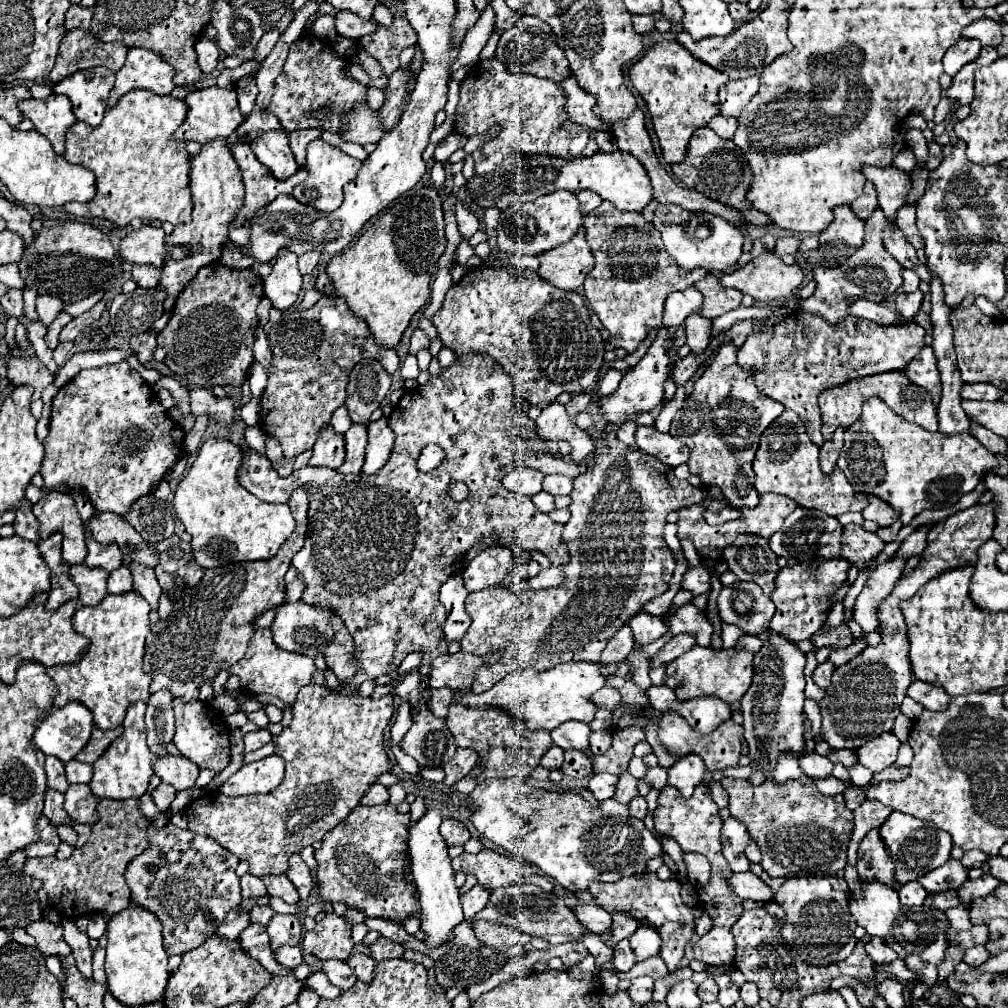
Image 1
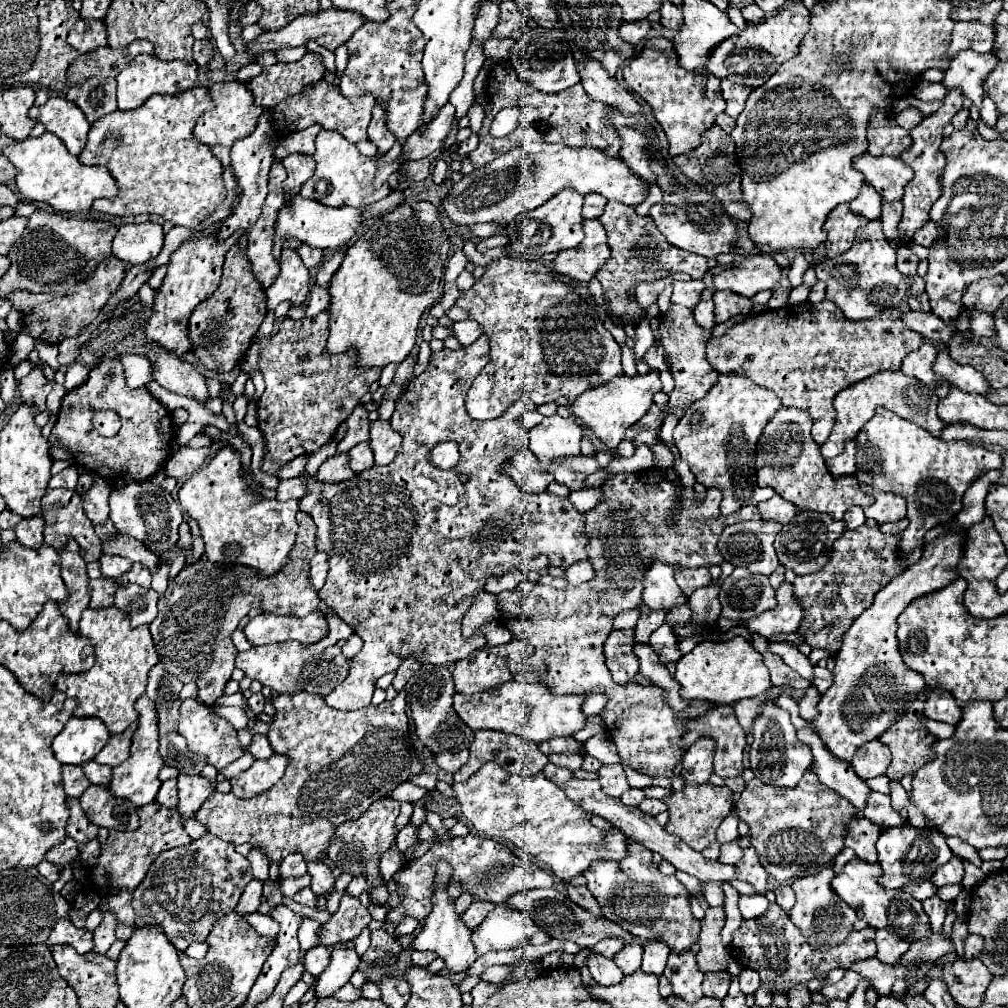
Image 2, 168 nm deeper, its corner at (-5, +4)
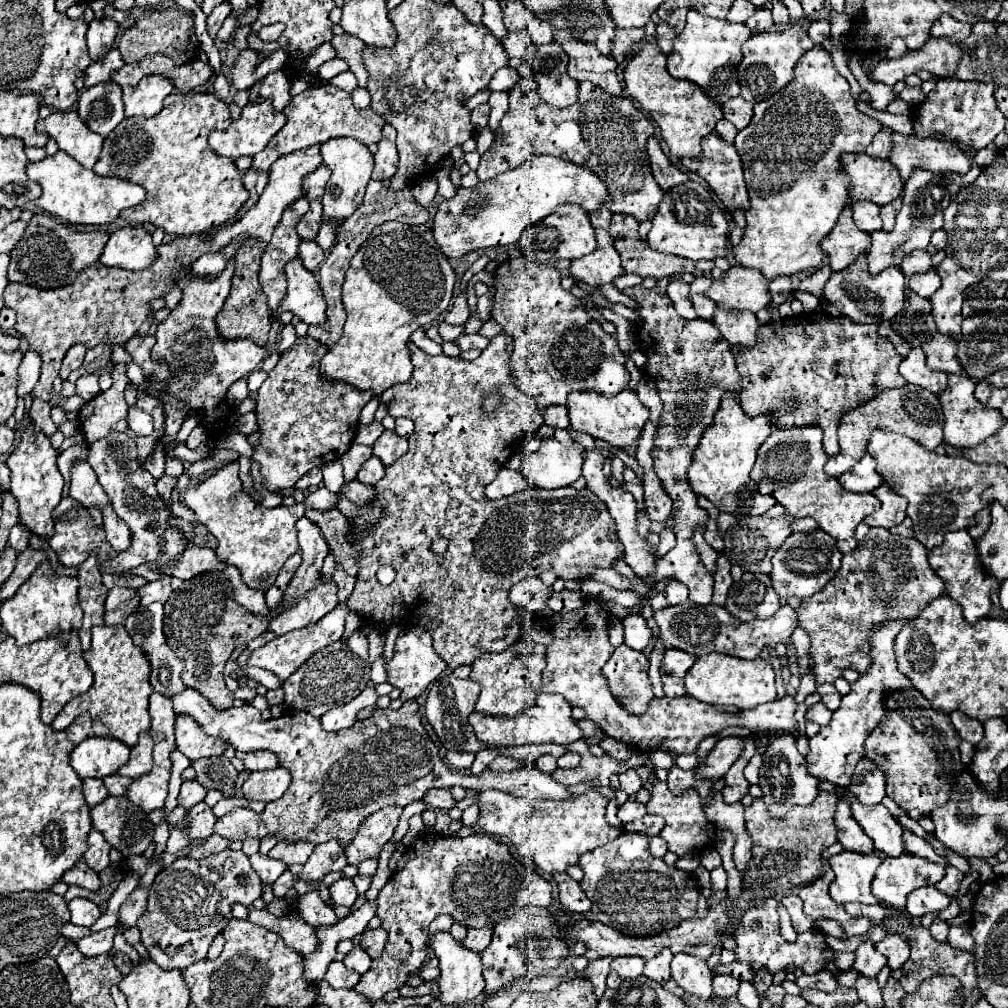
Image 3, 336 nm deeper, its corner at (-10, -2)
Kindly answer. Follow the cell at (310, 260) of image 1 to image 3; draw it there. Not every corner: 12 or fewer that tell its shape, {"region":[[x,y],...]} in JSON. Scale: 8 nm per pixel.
{"region":[[302,241],[298,255],[308,271],[322,265],[326,253],[314,241]]}

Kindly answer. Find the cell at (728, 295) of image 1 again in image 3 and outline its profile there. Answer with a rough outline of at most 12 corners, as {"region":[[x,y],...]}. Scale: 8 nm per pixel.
{"region":[[718,309],[714,325],[730,345],[754,345],[750,311]]}

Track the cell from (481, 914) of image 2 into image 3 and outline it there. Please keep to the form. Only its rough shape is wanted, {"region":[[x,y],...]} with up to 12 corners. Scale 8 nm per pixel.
{"region":[[468,929],[464,945],[482,953],[492,929]]}

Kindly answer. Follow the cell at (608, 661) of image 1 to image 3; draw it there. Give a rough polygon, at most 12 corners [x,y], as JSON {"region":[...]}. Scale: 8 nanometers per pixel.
{"region":[[624,643],[604,667],[610,691],[632,713],[654,697],[648,657]]}

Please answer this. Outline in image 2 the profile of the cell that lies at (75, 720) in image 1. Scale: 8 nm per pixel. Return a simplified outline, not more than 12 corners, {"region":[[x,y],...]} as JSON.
{"region":[[71,717],[53,739],[63,765],[93,761],[109,741],[99,719]]}

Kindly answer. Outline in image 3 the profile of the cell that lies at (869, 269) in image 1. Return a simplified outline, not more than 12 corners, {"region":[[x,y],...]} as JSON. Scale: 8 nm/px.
{"region":[[866,253],[826,281],[824,295],[860,323],[908,307],[900,267],[872,275]]}

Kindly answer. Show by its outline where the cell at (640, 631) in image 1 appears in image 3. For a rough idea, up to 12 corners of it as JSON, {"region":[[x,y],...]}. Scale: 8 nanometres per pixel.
{"region":[[666,649],[660,665],[666,697],[686,695],[684,675],[696,657]]}

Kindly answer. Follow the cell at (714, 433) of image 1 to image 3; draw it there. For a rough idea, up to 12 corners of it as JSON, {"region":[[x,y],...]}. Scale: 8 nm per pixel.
{"region":[[724,393],[688,467],[694,493],[730,515],[774,497],[750,471],[774,415],[748,417]]}

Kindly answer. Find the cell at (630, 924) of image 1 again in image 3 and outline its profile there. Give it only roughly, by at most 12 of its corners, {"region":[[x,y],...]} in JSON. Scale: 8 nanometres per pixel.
{"region":[[610,957],[590,961],[586,977],[592,981],[598,999],[606,991]]}

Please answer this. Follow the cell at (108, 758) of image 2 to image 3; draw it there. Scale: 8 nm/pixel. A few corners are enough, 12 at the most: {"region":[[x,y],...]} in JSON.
{"region":[[142,731],[118,773],[132,779],[152,767],[150,733]]}

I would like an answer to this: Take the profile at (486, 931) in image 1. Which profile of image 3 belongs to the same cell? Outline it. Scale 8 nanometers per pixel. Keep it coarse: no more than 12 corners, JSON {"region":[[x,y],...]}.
{"region":[[544,907],[492,929],[482,953],[486,993],[542,977],[568,957]]}

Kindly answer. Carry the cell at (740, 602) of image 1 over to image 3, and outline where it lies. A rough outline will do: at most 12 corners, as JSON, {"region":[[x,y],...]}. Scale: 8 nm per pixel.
{"region":[[744,573],[726,611],[742,623],[780,607],[764,575]]}

